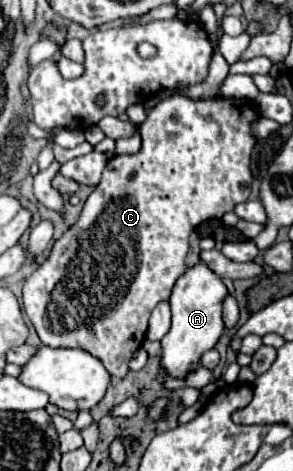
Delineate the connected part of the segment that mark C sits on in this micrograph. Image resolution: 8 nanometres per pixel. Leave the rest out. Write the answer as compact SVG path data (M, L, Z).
M168 97L164 101L160 101L150 113L146 123L140 125L140 137L142 137L142 149L136 155L116 155L106 163L106 169L102 173L102 181L100 185L90 193L90 197L86 199L84 211L80 215L80 219L60 237L56 239L52 251L44 257L44 261L32 271L32 275L26 279L24 285L24 305L26 305L26 315L30 319L30 323L34 325L40 341L48 347L78 347L88 351L90 355L94 355L96 359L102 361L102 365L108 369L110 375L114 377L126 377L128 373L128 363L134 355L134 351L142 345L146 329L148 329L148 317L152 313L152 309L156 307L156 303L170 299L172 295L172 287L178 281L178 277L184 275L186 265L186 253L188 253L188 235L194 231L196 225L208 221L208 219L220 219L224 213L232 211L234 205L242 203L248 199L250 195L250 185L252 185L252 173L250 173L250 153L252 147L256 145L256 139L250 133L252 123L260 117L258 107L254 101L246 101L246 99L212 99L212 101L192 101L188 97Z

